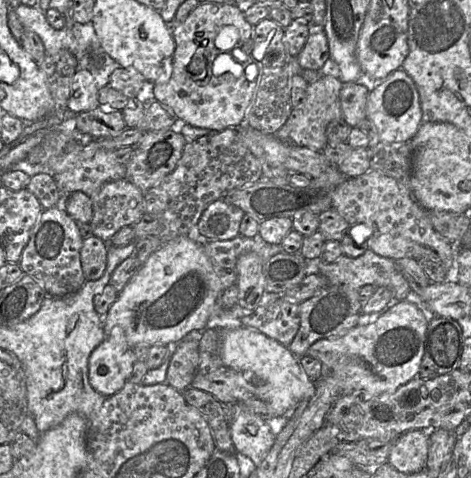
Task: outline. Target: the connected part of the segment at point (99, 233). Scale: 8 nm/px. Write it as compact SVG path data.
M119 179L104 184L91 198L94 236L104 242L123 227L133 226L145 214L144 193L130 181Z

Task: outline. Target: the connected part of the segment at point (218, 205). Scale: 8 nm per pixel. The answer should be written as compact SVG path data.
M219 199L204 210L192 234L208 240L231 240L240 235L239 228L244 216L243 210Z

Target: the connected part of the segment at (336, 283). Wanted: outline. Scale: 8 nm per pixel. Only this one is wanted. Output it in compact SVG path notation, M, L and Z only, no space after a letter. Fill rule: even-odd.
M369 249L357 258L342 255L335 262L328 264L320 260L306 261L306 275L322 274L327 279L327 285L313 297L299 304L300 326L288 346L297 358L305 356L309 347L318 340L341 337L360 324L362 303L359 300L359 291L363 286L385 287L391 291L393 299L397 302L406 301L412 291L397 269L395 260L380 257Z

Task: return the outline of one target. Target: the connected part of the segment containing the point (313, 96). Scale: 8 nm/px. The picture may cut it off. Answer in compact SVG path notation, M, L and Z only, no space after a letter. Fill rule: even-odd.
M323 76L308 85L306 98L292 109L286 123L275 133L285 144L294 144L315 152L321 152L327 145L326 129L329 123L342 118L340 91L343 83L333 76Z

